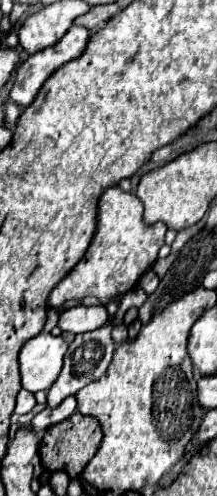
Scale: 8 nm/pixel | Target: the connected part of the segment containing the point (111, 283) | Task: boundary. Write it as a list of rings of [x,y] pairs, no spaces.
[[[117,185],[105,189],[99,201],[97,233],[83,259],[51,291],[49,305],[59,307],[65,301],[81,301],[89,295],[107,305],[111,299],[125,295],[127,291],[137,287],[141,275],[157,261],[159,249],[165,243],[165,231],[167,225],[163,225],[161,221],[157,225],[143,223],[143,205],[139,197],[135,197],[135,193],[123,191]]]

